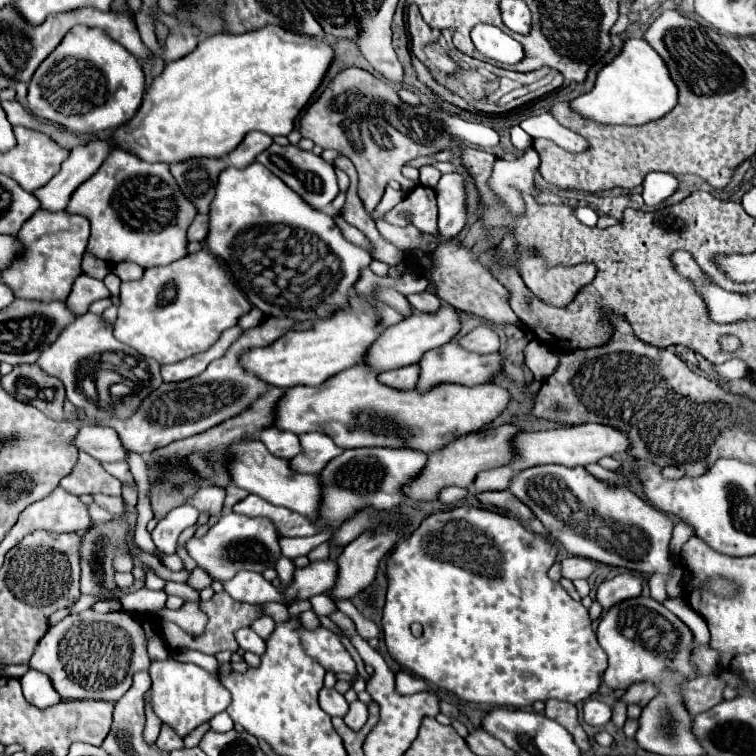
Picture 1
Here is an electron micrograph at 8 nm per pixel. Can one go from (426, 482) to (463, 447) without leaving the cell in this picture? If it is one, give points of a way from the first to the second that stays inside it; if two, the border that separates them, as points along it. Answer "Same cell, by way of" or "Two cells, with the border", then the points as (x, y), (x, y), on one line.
Same cell, by way of (450, 466)

